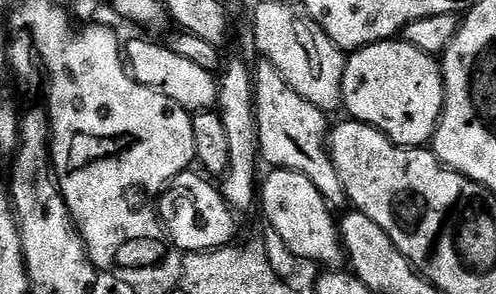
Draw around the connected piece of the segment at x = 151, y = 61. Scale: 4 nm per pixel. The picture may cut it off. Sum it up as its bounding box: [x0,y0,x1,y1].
[125,41,219,114]

